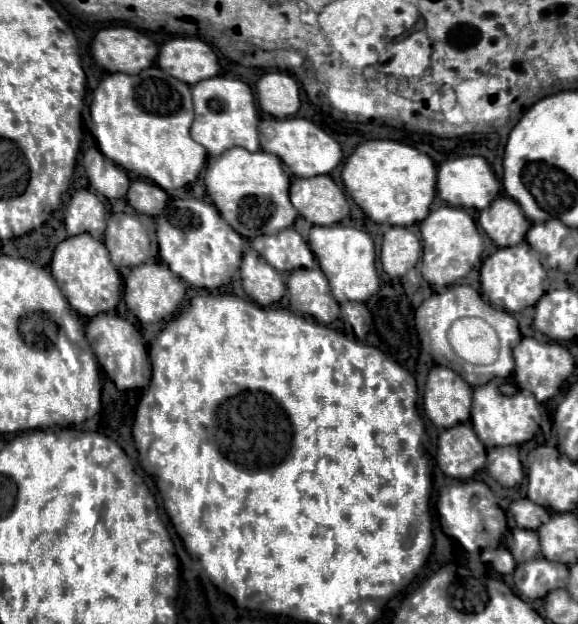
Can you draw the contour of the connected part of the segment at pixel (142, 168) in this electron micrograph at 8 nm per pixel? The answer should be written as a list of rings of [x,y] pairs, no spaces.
[[[159,67],[143,69],[139,75],[111,73],[93,91],[91,133],[101,153],[165,191],[193,183],[205,165],[207,151],[191,139],[191,123],[193,101],[189,85]]]

